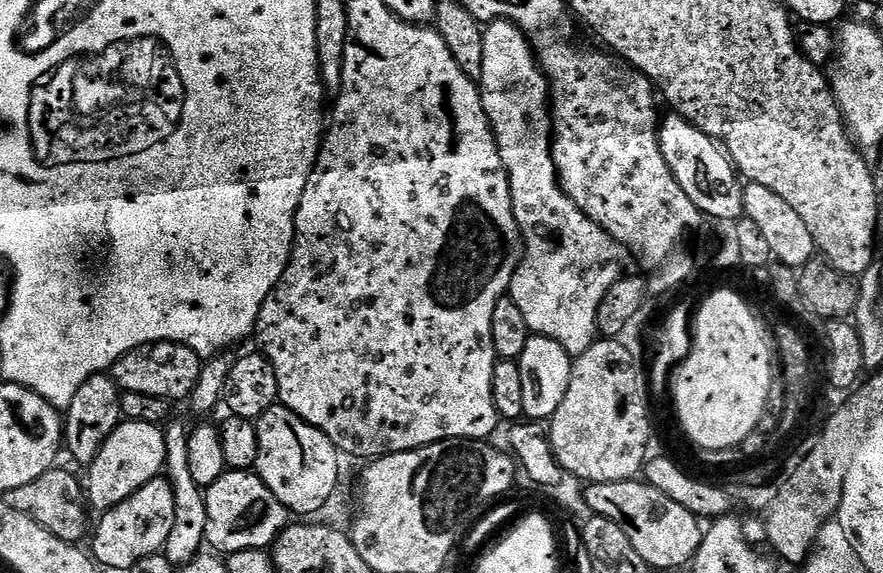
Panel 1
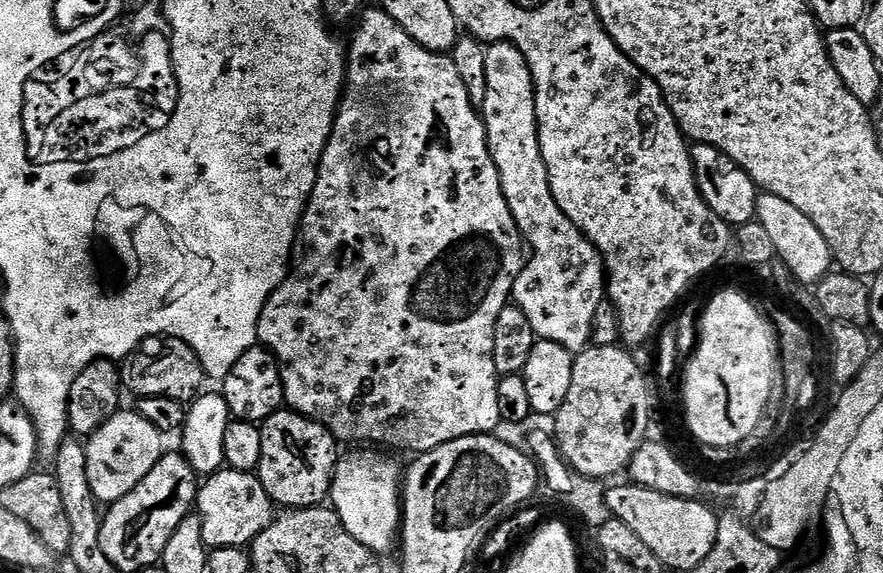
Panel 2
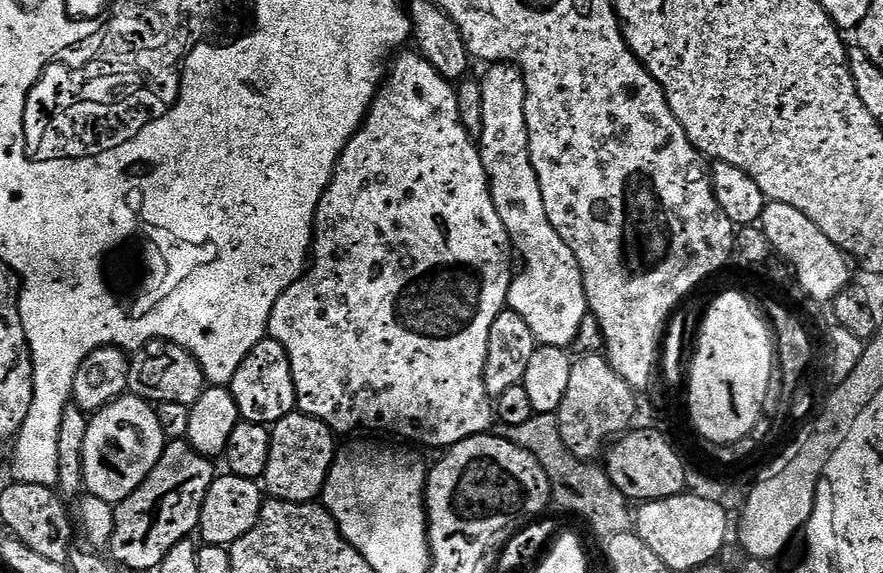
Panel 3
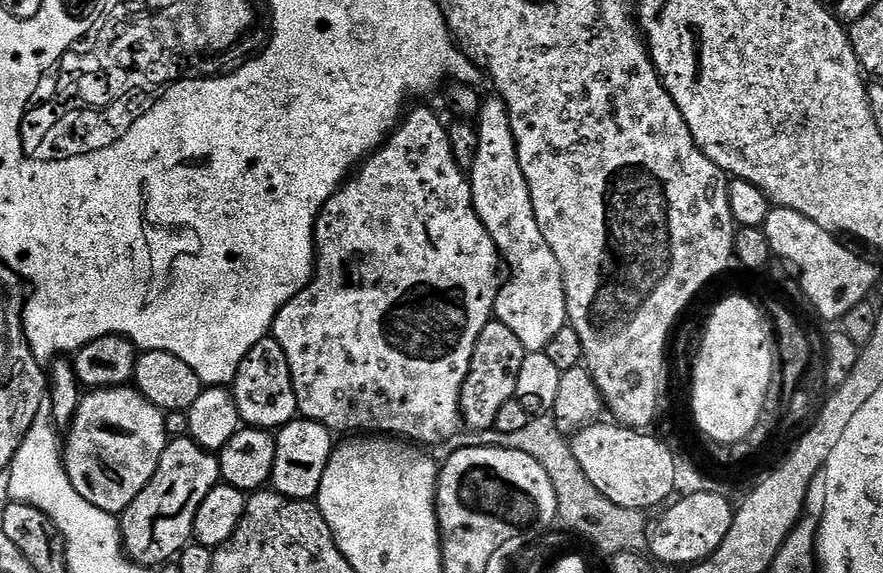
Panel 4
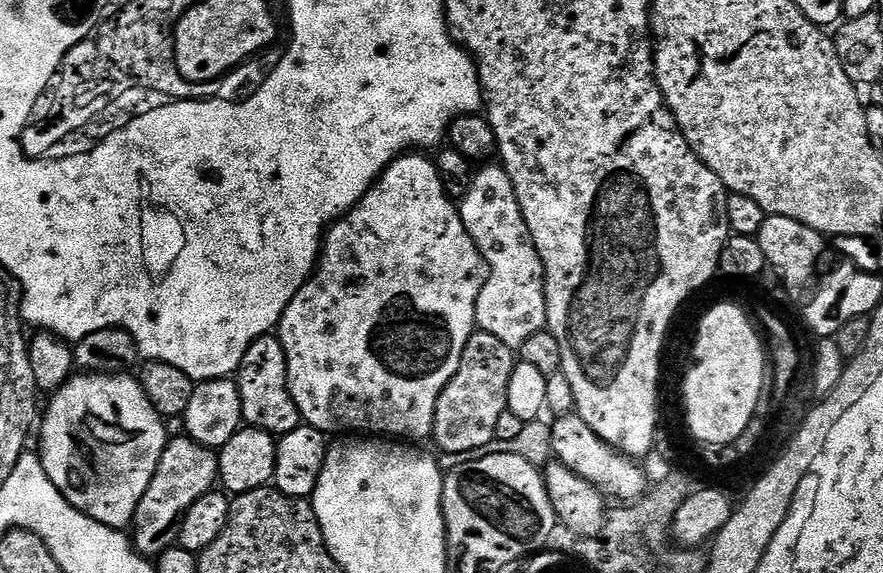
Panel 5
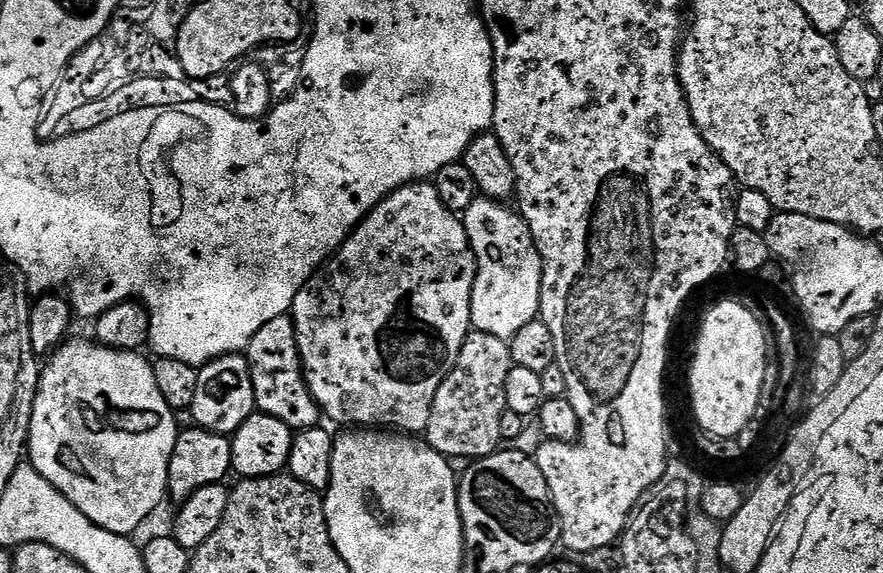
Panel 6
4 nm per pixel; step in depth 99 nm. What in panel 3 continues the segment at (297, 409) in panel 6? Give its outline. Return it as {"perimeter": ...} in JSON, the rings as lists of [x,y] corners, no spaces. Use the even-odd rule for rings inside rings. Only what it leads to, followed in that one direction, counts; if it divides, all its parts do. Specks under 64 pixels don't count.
{"perimeter":[[[265,338],[242,358],[238,374],[234,374],[230,391],[240,411],[241,421],[249,424],[271,426],[297,411],[294,378],[290,370],[290,358],[277,340]]]}

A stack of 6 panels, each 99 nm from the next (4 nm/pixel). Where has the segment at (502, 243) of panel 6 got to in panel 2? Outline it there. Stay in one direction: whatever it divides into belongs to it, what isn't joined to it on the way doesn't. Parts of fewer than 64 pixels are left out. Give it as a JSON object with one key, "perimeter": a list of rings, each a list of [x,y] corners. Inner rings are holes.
{"perimeter":[[[490,44],[486,48],[486,98],[482,105],[482,119],[484,121],[484,129],[488,135],[488,149],[494,158],[494,166],[498,168],[498,178],[502,182],[502,194],[506,198],[506,206],[510,206],[510,214],[514,214],[514,222],[518,226],[520,235],[524,237],[527,251],[530,255],[527,257],[524,269],[518,274],[518,278],[512,287],[511,299],[514,301],[515,307],[522,310],[522,314],[526,314],[526,318],[530,318],[530,326],[536,331],[537,337],[541,340],[549,340],[550,342],[558,342],[565,348],[567,352],[579,354],[589,347],[592,338],[592,323],[595,320],[595,311],[598,310],[600,303],[606,300],[606,273],[604,271],[604,260],[600,256],[599,250],[588,241],[583,232],[576,228],[572,222],[560,210],[558,204],[554,202],[554,194],[550,190],[550,182],[546,174],[546,162],[542,162],[542,150],[538,142],[538,126],[536,125],[536,91],[534,90],[534,82],[532,75],[528,69],[526,58],[522,58],[522,54],[514,47],[513,44]]]}

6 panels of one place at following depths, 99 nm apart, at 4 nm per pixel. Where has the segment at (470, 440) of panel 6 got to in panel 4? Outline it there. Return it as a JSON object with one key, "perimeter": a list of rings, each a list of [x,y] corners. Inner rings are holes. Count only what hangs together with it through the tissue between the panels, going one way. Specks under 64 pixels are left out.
{"perimeter":[[[491,319],[478,334],[478,342],[474,346],[474,358],[470,362],[470,370],[466,374],[466,382],[462,382],[460,395],[460,415],[465,429],[486,430],[496,426],[496,419],[506,402],[516,399],[518,386],[518,370],[522,370],[522,362],[526,349],[510,326],[501,320]]]}

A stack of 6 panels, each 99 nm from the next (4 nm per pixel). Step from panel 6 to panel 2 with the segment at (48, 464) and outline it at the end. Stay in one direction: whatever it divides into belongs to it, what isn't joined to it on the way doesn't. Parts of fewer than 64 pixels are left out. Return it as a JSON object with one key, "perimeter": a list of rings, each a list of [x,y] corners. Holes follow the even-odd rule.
{"perimeter":[[[121,410],[111,416],[93,436],[86,440],[86,475],[90,477],[90,490],[97,501],[113,504],[118,498],[130,494],[160,460],[165,451],[165,437],[159,429],[136,410]]]}

